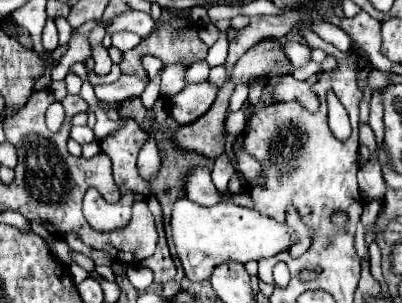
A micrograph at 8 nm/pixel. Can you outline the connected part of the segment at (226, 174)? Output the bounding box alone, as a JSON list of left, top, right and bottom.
[211,154,235,192]

